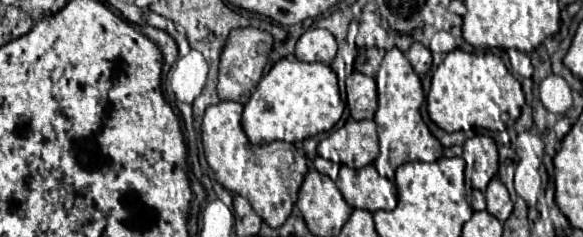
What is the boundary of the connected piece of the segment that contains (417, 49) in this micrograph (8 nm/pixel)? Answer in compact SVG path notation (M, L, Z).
M413 43L411 49L407 51L407 59L413 65L417 75L423 75L429 71L431 67L431 51L427 47L423 47L421 43Z

